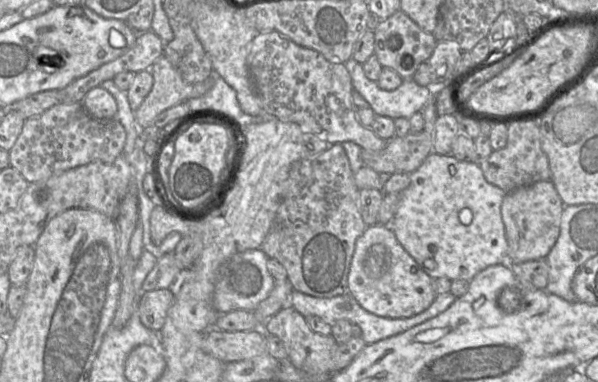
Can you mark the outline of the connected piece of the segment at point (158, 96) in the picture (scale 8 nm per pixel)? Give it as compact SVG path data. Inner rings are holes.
M164 54L154 62L150 70L153 75L152 89L134 112L140 129L153 125L155 118L164 110L200 97L214 85L212 76L198 83L186 82Z

